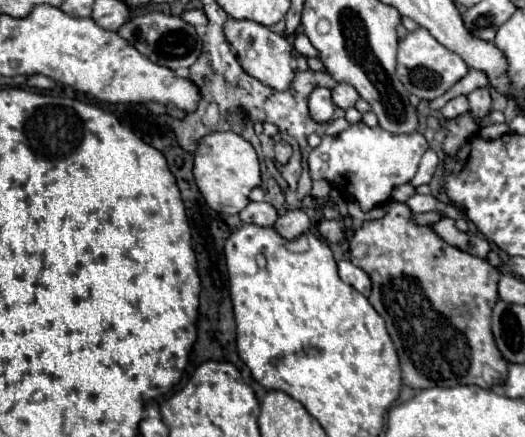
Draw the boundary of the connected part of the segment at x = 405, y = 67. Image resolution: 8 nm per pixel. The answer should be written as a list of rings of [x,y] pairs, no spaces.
[[[419,28],[415,32],[409,32],[399,42],[399,80],[407,88],[409,94],[415,94],[423,100],[435,100],[437,96],[445,94],[453,84],[457,84],[461,78],[467,76],[469,68],[467,64],[453,52],[449,52],[445,46],[441,46],[425,28]]]

